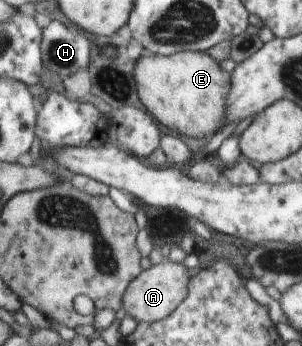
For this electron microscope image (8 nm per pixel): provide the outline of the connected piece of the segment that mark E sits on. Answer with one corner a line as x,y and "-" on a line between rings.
181,51
173,55
146,53
136,61
133,77
143,110
162,126
164,131
177,131
187,137
207,137
223,127
225,121
225,97
229,93
230,74
219,67
219,63
206,52

